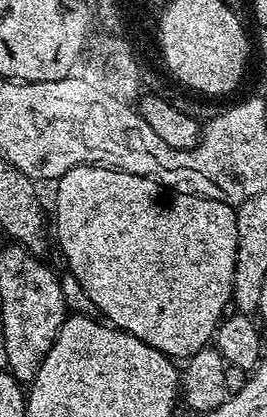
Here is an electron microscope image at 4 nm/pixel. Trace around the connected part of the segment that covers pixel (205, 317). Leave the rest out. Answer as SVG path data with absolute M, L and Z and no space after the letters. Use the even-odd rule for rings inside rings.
M78 165L64 177L59 178L55 189L55 221L53 217L53 237L59 240L59 249L67 260L67 269L75 276L79 289L104 313L110 324L125 333L132 333L137 339L149 343L157 351L172 359L188 359L196 356L203 344L214 338L215 330L225 316L223 308L231 301L231 288L235 278L235 260L237 259L237 219L235 209L230 205L214 201L208 197L195 197L191 193L176 192L175 197L163 197L164 190L159 182L149 177L138 177L124 169L109 169L106 165Z

